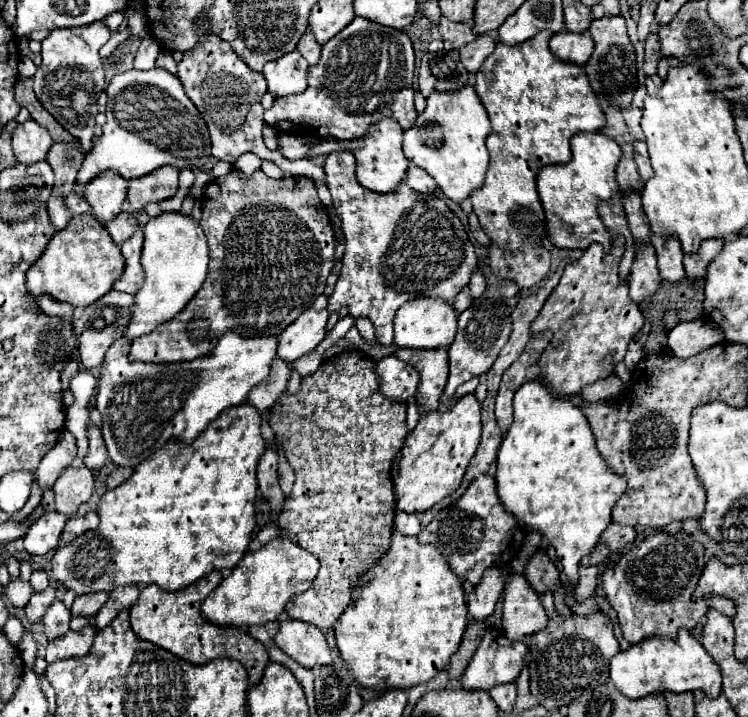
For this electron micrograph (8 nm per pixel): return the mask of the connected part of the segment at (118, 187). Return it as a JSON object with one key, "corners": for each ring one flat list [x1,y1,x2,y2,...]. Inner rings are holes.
{"corners":[[100,172,86,184,86,200,94,210,96,220,108,222,120,214,120,206,126,200,128,182,118,172]]}

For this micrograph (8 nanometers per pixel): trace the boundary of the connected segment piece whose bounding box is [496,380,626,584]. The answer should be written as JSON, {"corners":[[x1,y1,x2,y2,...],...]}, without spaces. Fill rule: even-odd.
{"corners":[[528,380,514,394,514,422,498,450,496,486,504,508,512,512,522,526,546,536,556,548,564,572,574,584,578,582,580,560,590,554,598,544,600,534,610,524,610,512,626,490,626,480,624,476,616,476,616,472,604,464,600,452,596,452,596,440,582,410,568,400,552,396,542,380]]}

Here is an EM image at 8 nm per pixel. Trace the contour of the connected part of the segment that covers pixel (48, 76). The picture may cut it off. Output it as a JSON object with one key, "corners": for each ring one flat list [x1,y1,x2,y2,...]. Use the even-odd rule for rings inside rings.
{"corners":[[94,22,82,28,52,30,42,40,42,66,34,74,34,92,40,104,68,130,76,140,80,140,82,150,88,154,92,150,94,138,94,118,98,114,98,94,106,88,104,64,100,58,100,48,108,42,110,30,104,22]]}

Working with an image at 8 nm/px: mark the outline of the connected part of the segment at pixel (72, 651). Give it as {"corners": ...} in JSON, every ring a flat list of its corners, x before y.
{"corners":[[88,624,78,632,68,632,62,638,54,640,48,644,46,650,46,662,56,662,64,658,74,658,74,656,84,656,92,648,92,640,96,636,96,626]]}

